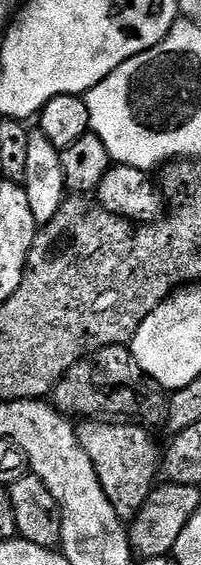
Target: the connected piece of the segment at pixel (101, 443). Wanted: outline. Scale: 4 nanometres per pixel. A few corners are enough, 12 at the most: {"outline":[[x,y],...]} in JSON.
{"outline":[[143,424],[76,427],[103,492],[126,523],[162,467]]}

